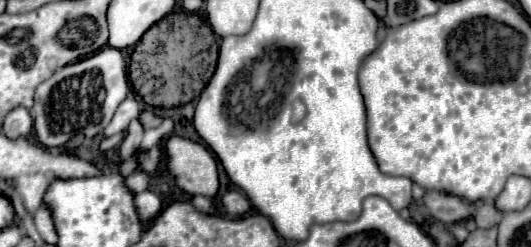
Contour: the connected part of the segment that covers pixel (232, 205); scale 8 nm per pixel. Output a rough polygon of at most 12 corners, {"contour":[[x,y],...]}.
{"contour":[[241,192],[221,196],[225,210],[241,216],[251,210],[249,200]]}

